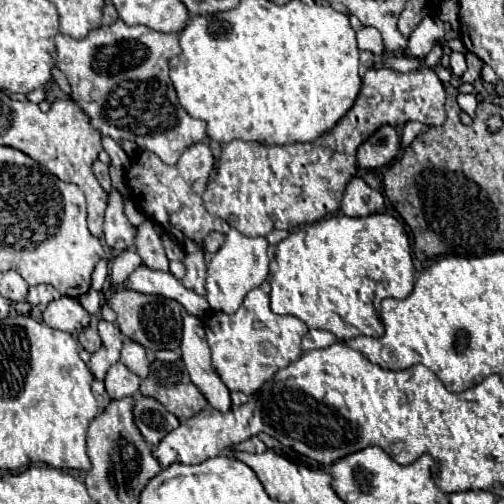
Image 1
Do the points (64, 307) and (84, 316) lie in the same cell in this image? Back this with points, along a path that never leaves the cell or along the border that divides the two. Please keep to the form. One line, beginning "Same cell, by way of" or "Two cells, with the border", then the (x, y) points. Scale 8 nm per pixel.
Same cell, by way of (76, 309)

